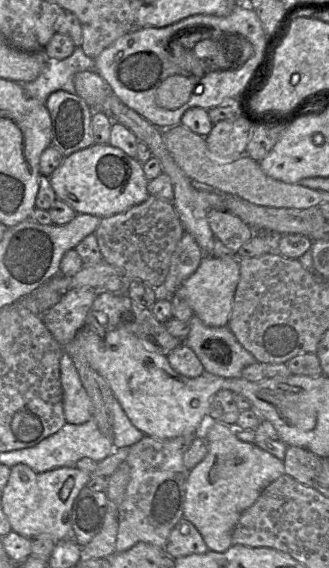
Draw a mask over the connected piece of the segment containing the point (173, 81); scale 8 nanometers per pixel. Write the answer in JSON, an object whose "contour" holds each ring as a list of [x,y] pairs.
{"contour":[[[172,75],[158,87],[156,103],[167,110],[178,109],[189,101],[194,90],[194,83],[188,77]]]}

